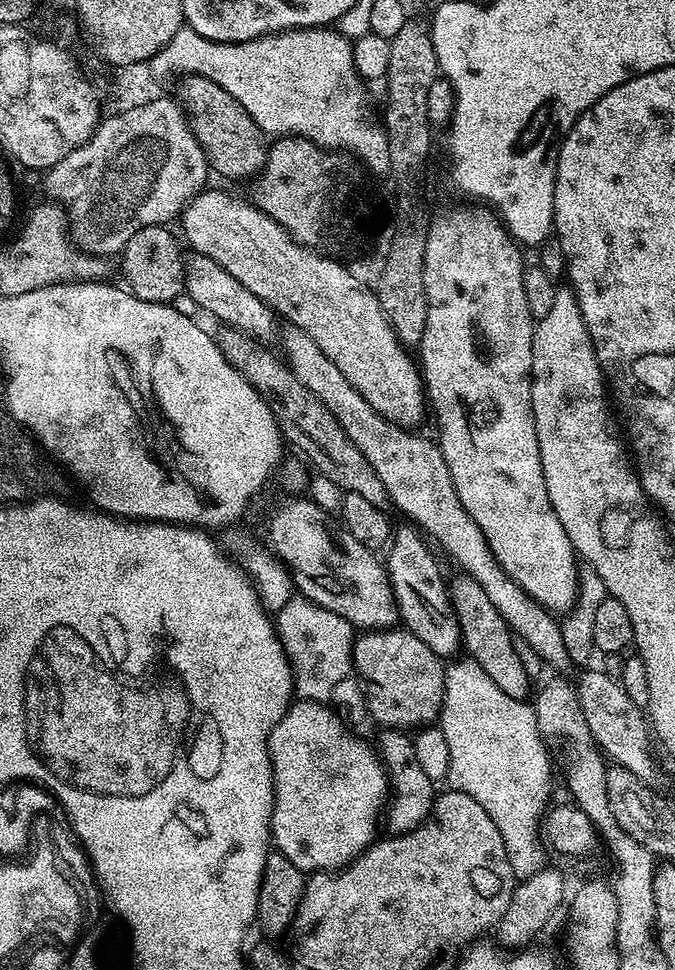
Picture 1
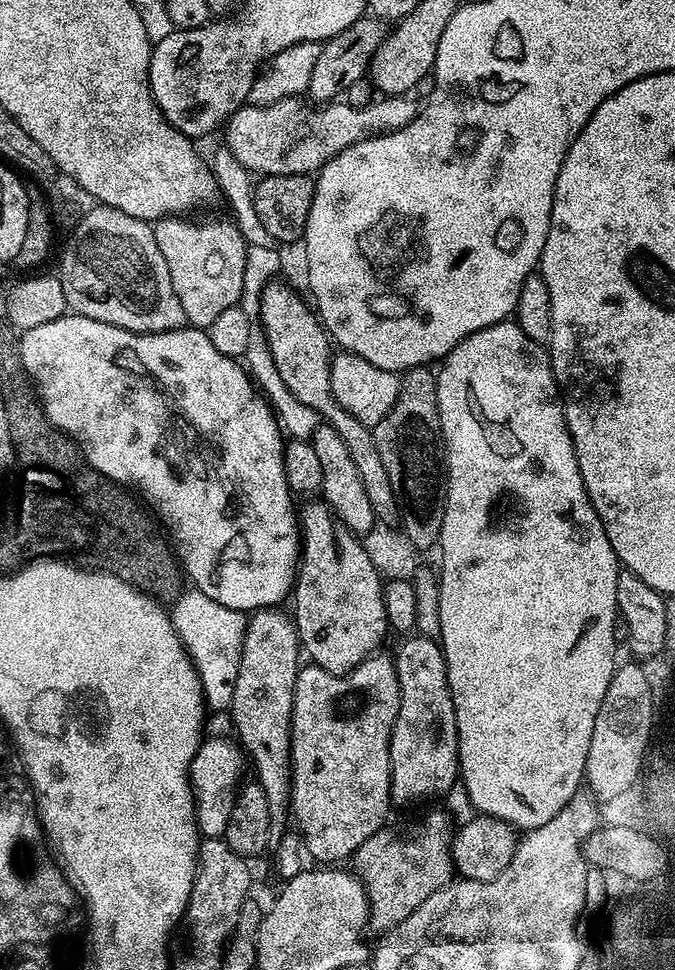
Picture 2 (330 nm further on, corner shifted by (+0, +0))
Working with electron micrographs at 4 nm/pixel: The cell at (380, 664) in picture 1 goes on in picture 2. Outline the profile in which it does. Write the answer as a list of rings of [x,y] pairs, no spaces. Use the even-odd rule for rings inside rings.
[[[319,503],[308,504],[298,512],[302,551],[294,585],[294,625],[299,636],[299,647],[305,653],[308,651],[308,656],[312,659],[309,661],[317,668],[343,676],[379,649],[376,647],[383,642],[384,635],[389,634],[390,627],[383,602],[384,584],[380,580],[382,572],[370,560],[363,543],[336,518],[336,513],[327,503]]]

